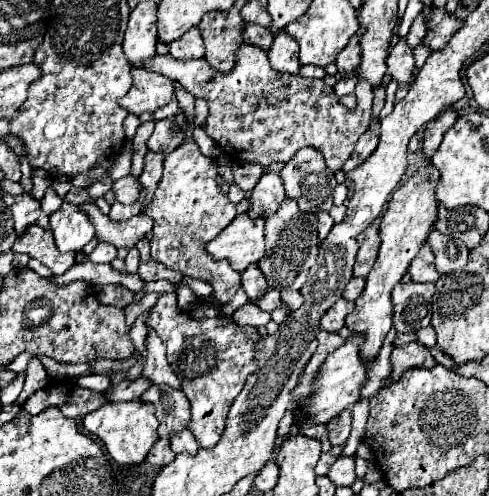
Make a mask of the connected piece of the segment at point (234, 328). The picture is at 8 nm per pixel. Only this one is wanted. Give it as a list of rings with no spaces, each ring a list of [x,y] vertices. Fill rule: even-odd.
[[[162,294],[156,302],[156,306],[150,310],[150,318],[146,320],[146,326],[156,330],[156,334],[162,338],[166,344],[166,358],[168,364],[172,366],[174,374],[182,382],[182,390],[190,400],[190,410],[192,410],[192,420],[190,420],[190,432],[198,440],[202,448],[212,448],[224,430],[224,422],[228,416],[228,410],[234,402],[234,398],[240,394],[248,374],[256,370],[254,358],[254,344],[260,338],[254,326],[238,326],[230,316],[216,316],[216,318],[206,318],[206,320],[194,320],[188,318],[186,312],[176,308],[176,296],[174,294]]]

